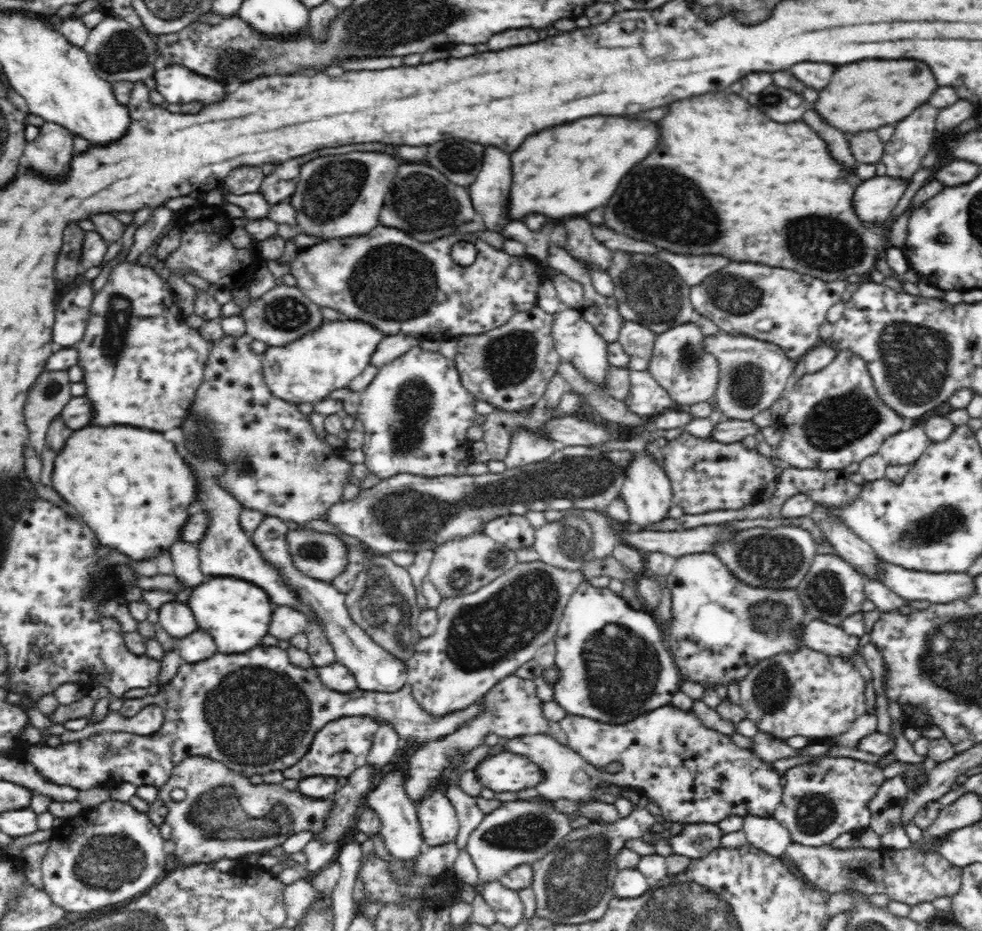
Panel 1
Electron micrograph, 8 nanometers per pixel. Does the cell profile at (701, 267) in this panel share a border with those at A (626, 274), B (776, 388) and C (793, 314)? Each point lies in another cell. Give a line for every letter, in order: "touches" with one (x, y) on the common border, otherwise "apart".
A: touches (673, 270)
B: apart
C: touches (709, 274)

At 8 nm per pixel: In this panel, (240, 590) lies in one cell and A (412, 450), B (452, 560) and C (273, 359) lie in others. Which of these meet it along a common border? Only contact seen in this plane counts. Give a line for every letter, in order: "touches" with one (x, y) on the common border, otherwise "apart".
A: apart
B: apart
C: apart

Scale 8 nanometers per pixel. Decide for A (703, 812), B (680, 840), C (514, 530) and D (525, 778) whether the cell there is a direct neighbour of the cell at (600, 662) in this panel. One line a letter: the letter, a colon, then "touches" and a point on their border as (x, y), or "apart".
A: touches (614, 723)
B: apart
C: apart
D: apart

